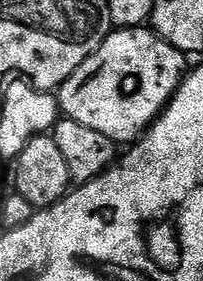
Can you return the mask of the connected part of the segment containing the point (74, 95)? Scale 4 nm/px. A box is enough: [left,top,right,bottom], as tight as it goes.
[57,27,185,143]

